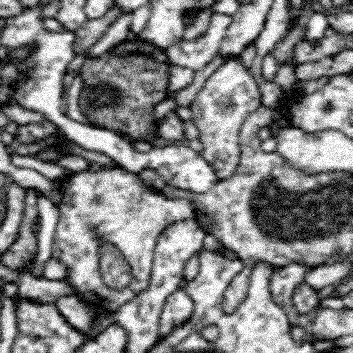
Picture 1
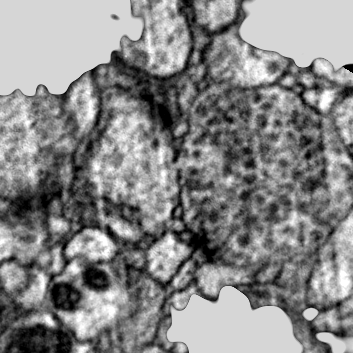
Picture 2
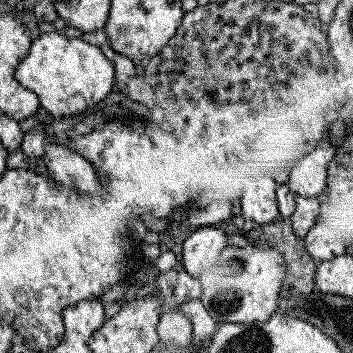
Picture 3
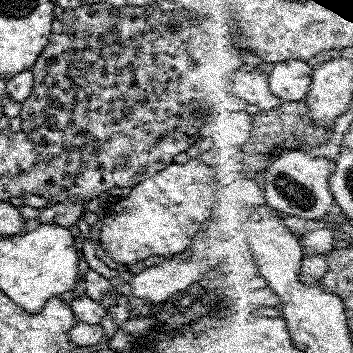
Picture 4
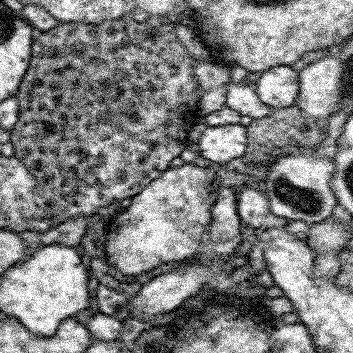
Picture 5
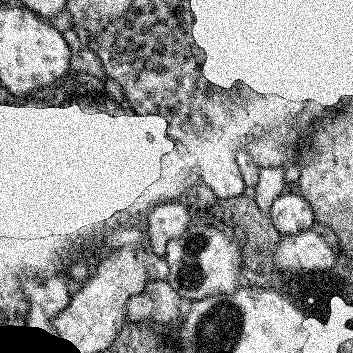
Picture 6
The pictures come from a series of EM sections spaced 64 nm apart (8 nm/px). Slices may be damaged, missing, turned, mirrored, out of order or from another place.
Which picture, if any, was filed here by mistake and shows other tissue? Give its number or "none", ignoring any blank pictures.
1

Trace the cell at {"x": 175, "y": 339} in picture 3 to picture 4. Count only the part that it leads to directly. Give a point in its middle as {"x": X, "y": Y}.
{"x": 312, "y": 270}

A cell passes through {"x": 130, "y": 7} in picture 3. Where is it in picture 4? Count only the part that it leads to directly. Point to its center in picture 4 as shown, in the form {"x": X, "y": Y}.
{"x": 11, "y": 154}

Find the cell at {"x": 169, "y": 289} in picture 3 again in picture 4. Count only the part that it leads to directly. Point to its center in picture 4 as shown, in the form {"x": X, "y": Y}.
{"x": 300, "y": 226}

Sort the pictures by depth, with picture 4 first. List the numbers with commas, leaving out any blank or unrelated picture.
4, 5, 6, 2, 3

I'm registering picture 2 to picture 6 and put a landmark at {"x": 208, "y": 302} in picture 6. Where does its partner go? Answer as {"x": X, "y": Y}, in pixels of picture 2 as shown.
{"x": 56, "y": 324}

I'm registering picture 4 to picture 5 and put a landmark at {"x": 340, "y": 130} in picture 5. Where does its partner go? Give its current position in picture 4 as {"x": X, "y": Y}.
{"x": 345, "y": 131}

